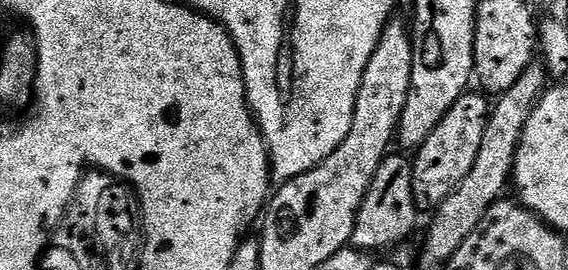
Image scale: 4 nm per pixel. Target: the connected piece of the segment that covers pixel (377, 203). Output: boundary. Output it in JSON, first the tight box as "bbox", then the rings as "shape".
{"bbox":[351,155,417,251],"shape":[[[394,155],[383,158],[357,211],[355,230],[351,236],[351,245],[354,248],[376,251],[375,249],[387,249],[406,239],[407,232],[415,225],[415,213],[417,214],[411,187],[411,166],[412,162],[408,158],[407,161]]]}

